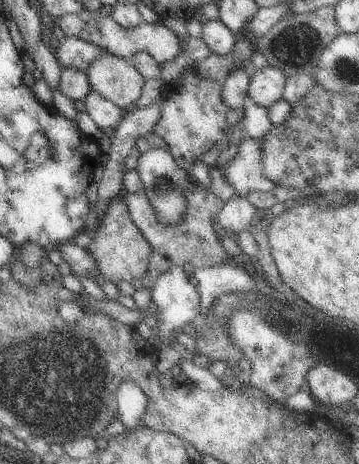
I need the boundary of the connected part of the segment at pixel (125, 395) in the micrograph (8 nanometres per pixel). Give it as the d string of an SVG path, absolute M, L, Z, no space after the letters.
M125 381L119 385L115 399L117 399L118 415L125 428L129 431L137 429L147 409L145 391L137 383Z

